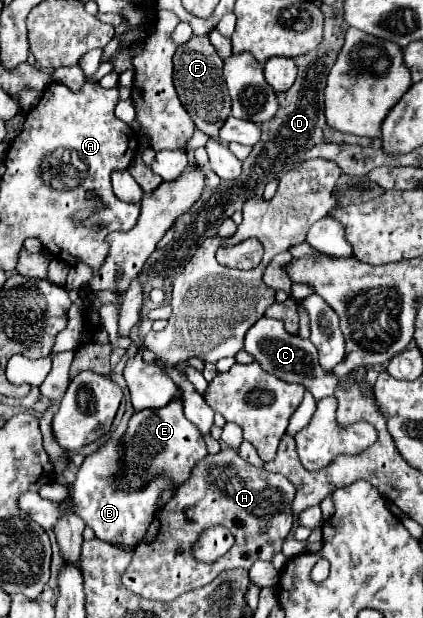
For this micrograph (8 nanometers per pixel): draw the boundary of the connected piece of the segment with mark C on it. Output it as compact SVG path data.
M262 317L256 321L256 325L246 333L244 349L254 355L254 359L262 365L264 371L272 373L274 377L290 383L302 383L306 389L312 391L312 395L320 401L322 397L334 395L334 387L338 379L332 373L324 373L318 359L316 359L316 347L298 335L288 335L284 331L282 321Z

